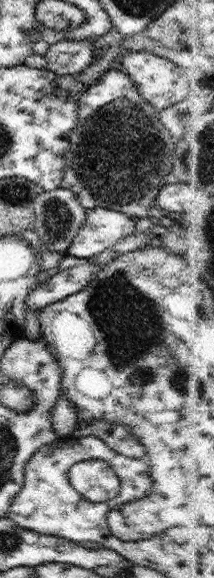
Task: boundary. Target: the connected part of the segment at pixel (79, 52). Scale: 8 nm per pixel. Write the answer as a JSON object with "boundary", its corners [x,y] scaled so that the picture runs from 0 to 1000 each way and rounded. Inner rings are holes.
{"boundary":[[[299,67],[243,76],[210,92],[220,118],[271,130],[360,130],[397,121],[463,95],[439,95],[435,67]]]}

